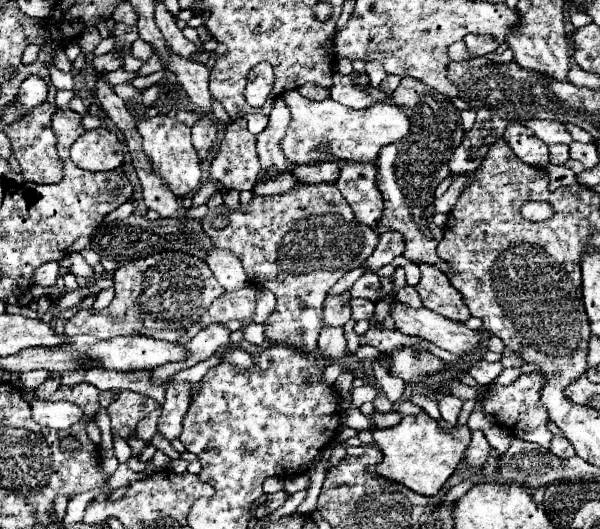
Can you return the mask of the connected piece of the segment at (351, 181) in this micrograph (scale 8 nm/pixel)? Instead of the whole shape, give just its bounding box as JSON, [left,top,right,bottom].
[336,162,384,228]

